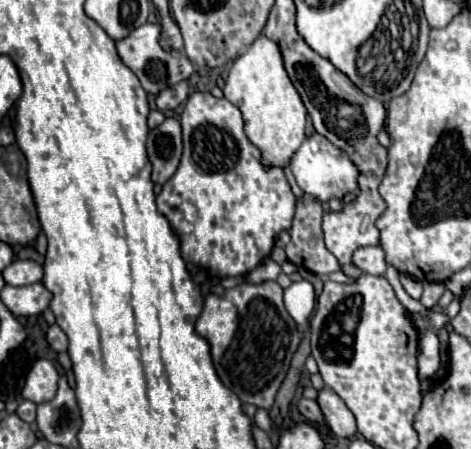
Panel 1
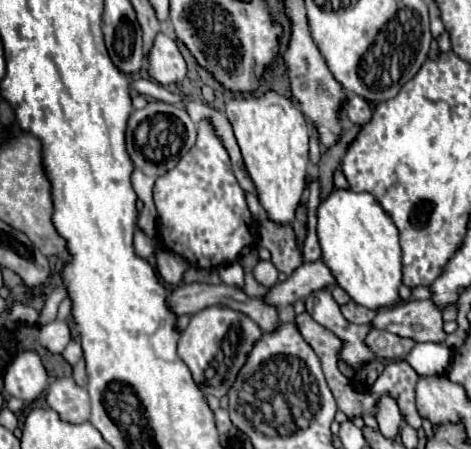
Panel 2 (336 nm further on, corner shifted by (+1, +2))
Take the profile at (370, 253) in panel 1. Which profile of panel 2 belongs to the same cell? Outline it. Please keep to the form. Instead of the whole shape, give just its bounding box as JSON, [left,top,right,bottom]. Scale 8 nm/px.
[263,261,335,307]

